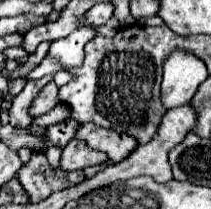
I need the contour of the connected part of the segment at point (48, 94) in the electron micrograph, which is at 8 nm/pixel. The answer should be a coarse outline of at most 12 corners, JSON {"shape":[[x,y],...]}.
{"shape":[[54,81],[45,85],[28,109],[40,116],[59,103]]}

